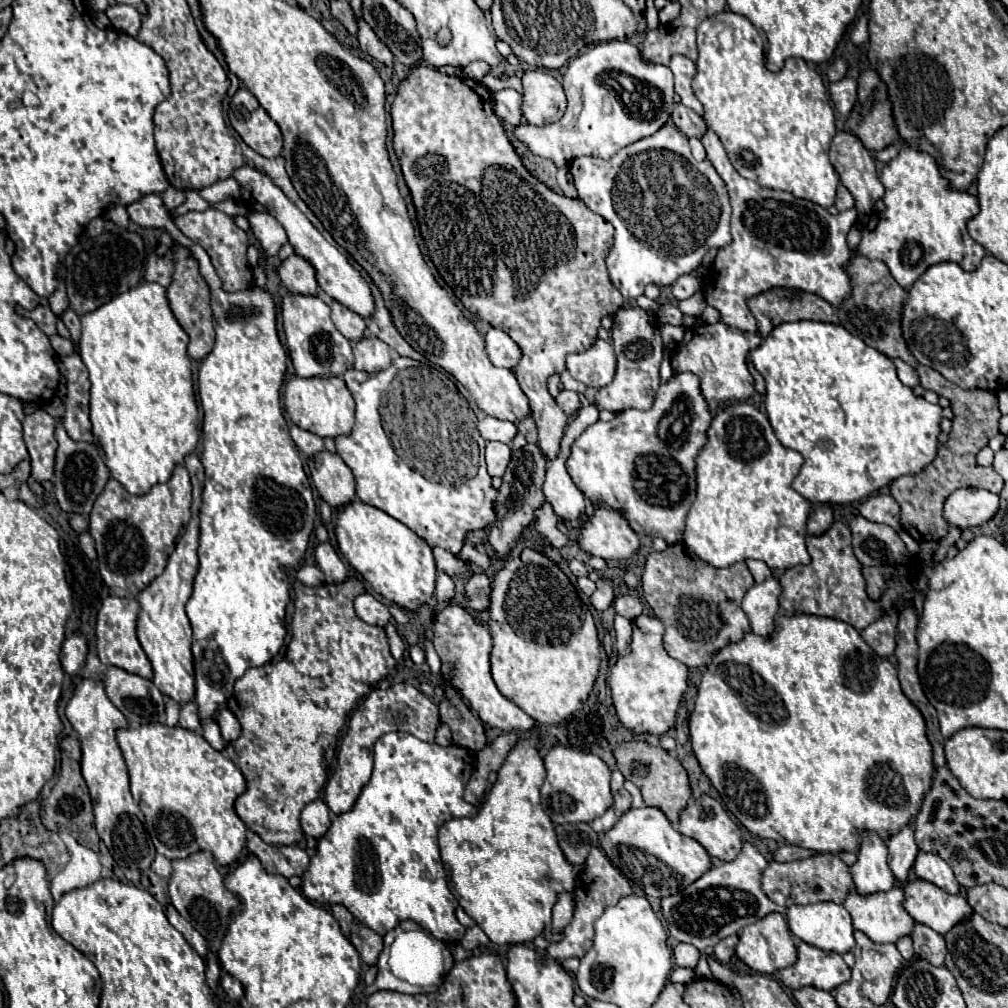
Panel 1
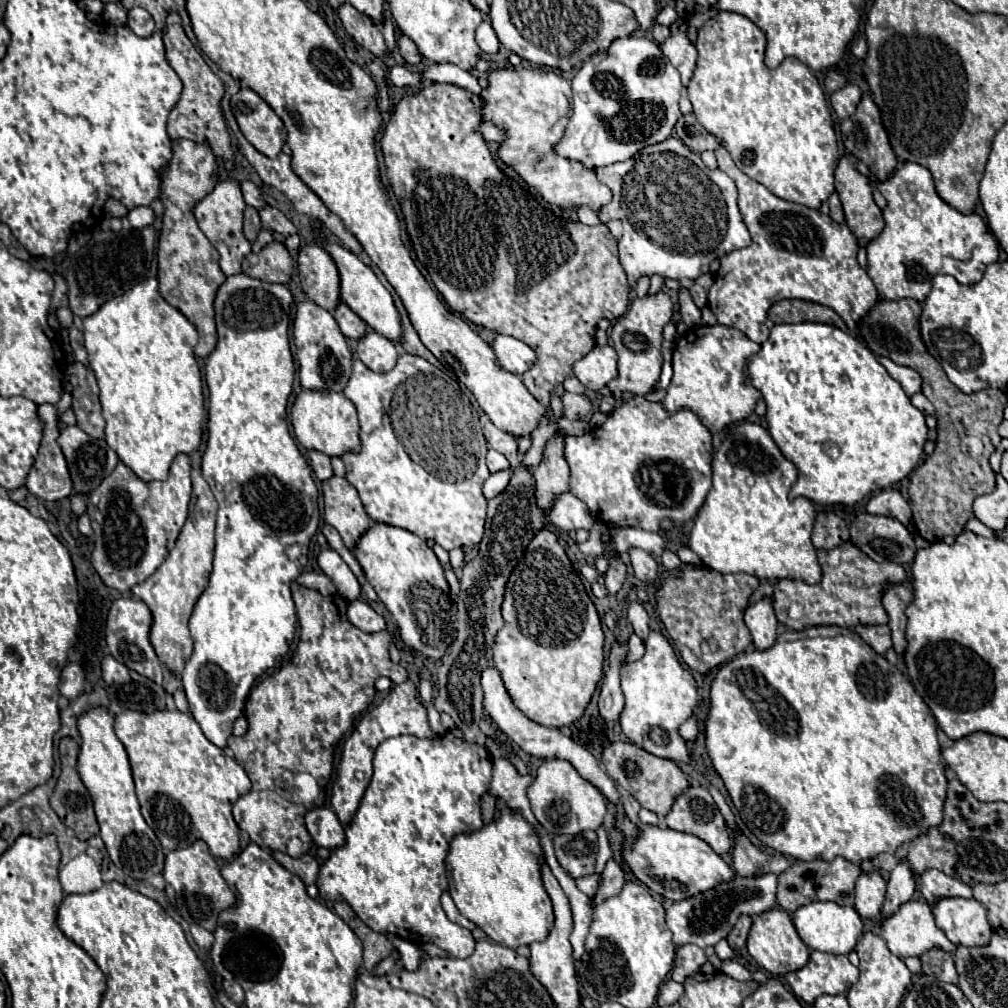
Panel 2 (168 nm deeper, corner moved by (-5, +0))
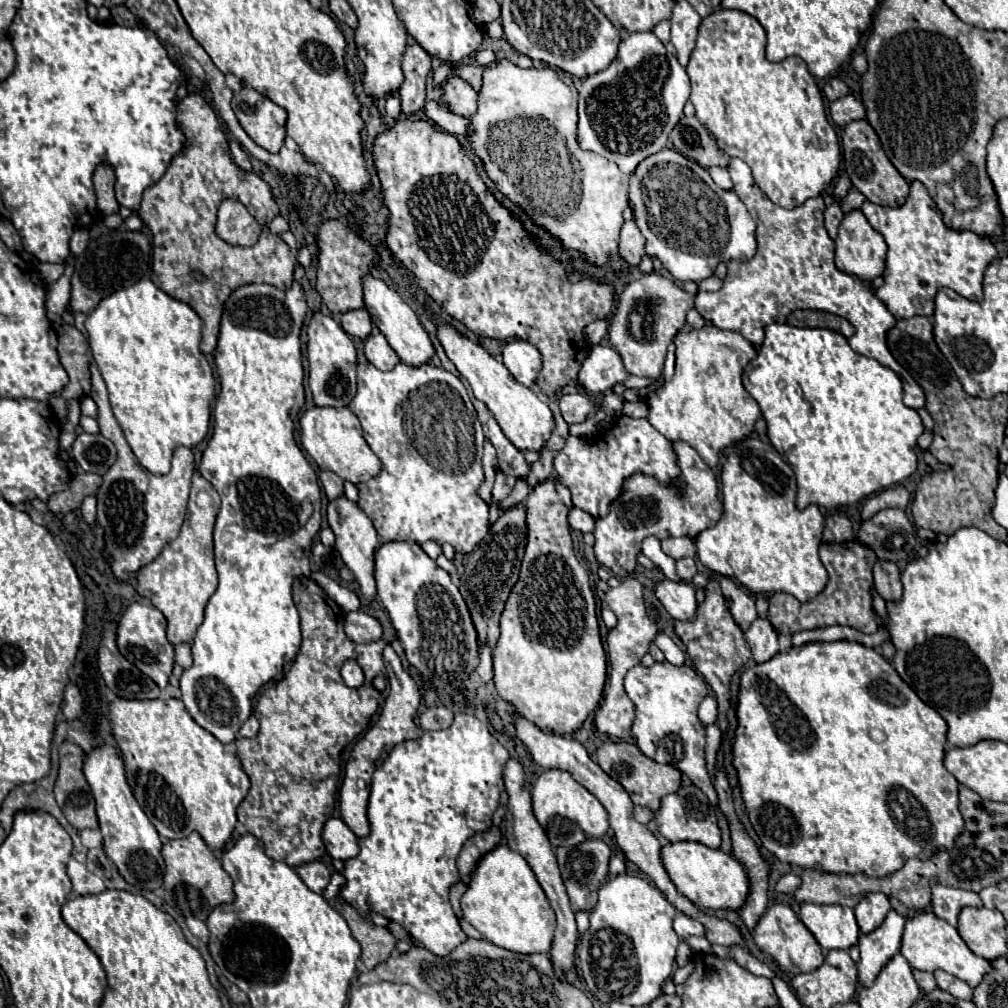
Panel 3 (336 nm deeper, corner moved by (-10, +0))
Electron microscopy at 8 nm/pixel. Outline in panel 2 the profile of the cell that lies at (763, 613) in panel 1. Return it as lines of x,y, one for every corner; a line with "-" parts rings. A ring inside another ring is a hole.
763,598
745,610
745,626
753,636
755,650
767,650
775,644
777,620
769,598

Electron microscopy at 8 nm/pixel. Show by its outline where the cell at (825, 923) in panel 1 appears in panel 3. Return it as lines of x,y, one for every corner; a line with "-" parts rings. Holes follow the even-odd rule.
802,904
800,920
814,934
824,950
836,950
858,944
860,928
856,924
854,910
840,904

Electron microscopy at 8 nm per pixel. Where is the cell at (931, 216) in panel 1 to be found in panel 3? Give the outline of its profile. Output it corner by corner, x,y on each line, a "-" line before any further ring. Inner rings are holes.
922,182
910,184
908,198
902,206
888,208
866,202
862,204
862,212
888,244
886,268
882,272
884,284
876,290
876,296
896,318
934,314
934,296
942,286
956,290
968,300
980,302
984,270
998,256
998,250
988,236
948,228

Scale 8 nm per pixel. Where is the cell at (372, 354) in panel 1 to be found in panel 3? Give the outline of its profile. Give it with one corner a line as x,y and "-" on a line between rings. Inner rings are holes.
380,332
368,336
368,340
364,342
364,354
378,370
392,370
400,362
398,354
390,348
390,344

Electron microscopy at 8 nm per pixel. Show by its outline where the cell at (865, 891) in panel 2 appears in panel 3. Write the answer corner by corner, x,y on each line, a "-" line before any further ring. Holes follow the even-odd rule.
872,892
868,896
864,896
858,906
854,908
856,914
856,922
860,926
862,934
872,932
876,926
880,926
880,922
886,918
890,910
890,900
886,894
882,892

